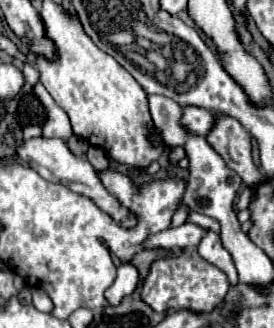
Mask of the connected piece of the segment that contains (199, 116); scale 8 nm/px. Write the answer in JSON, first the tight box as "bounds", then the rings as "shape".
{"bounds":[180,106,214,136],"shape":[[[184,106],[184,108],[182,108],[182,116],[180,116],[180,126],[182,126],[188,134],[206,136],[208,130],[214,126],[214,116],[212,116],[212,112],[204,110],[204,108]]]}

